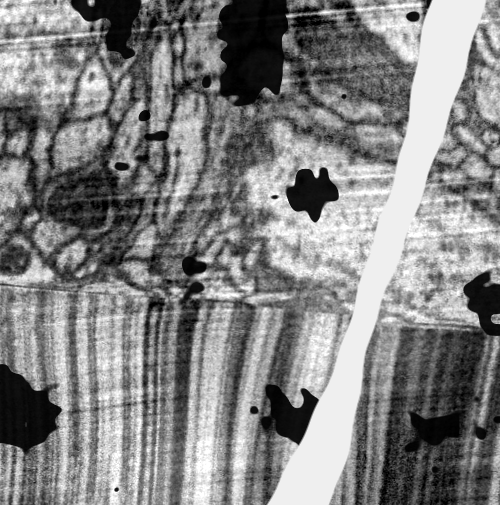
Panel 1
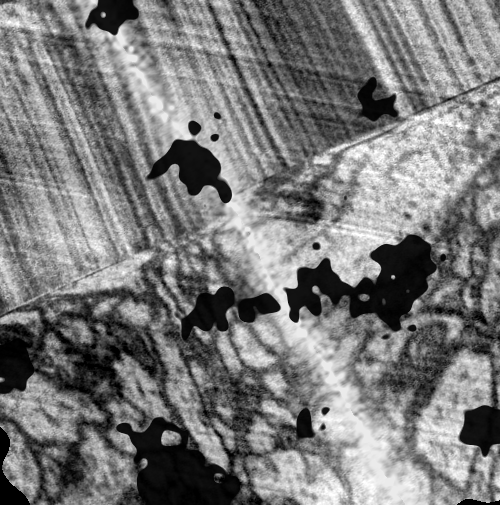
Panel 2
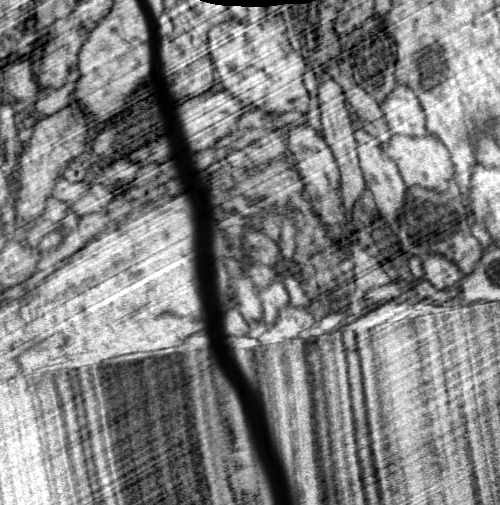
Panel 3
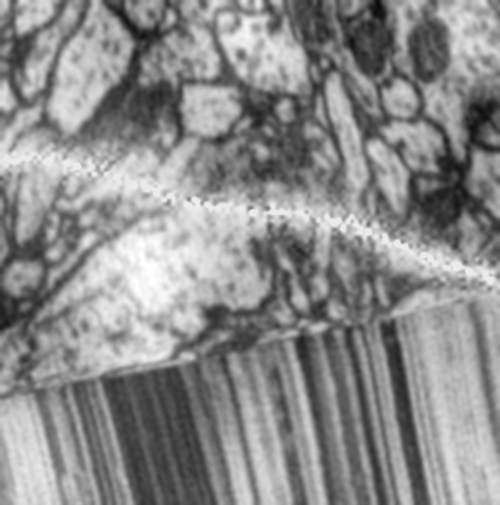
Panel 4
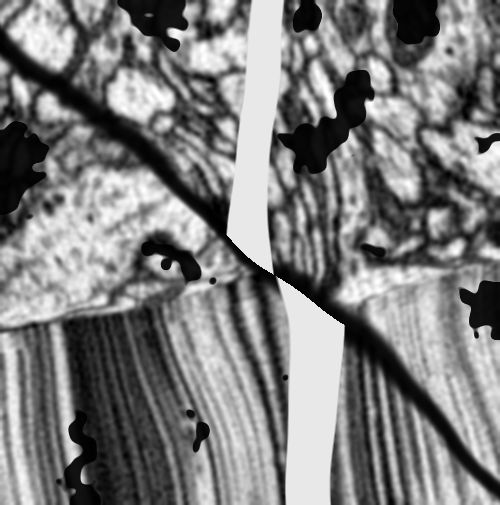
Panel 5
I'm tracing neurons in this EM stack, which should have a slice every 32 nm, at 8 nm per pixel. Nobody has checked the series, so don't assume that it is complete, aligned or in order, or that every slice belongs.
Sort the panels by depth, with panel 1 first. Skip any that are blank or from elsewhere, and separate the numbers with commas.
1, 3, 4, 2, 5

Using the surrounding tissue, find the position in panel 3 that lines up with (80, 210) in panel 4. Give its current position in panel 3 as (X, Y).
(86, 195)

